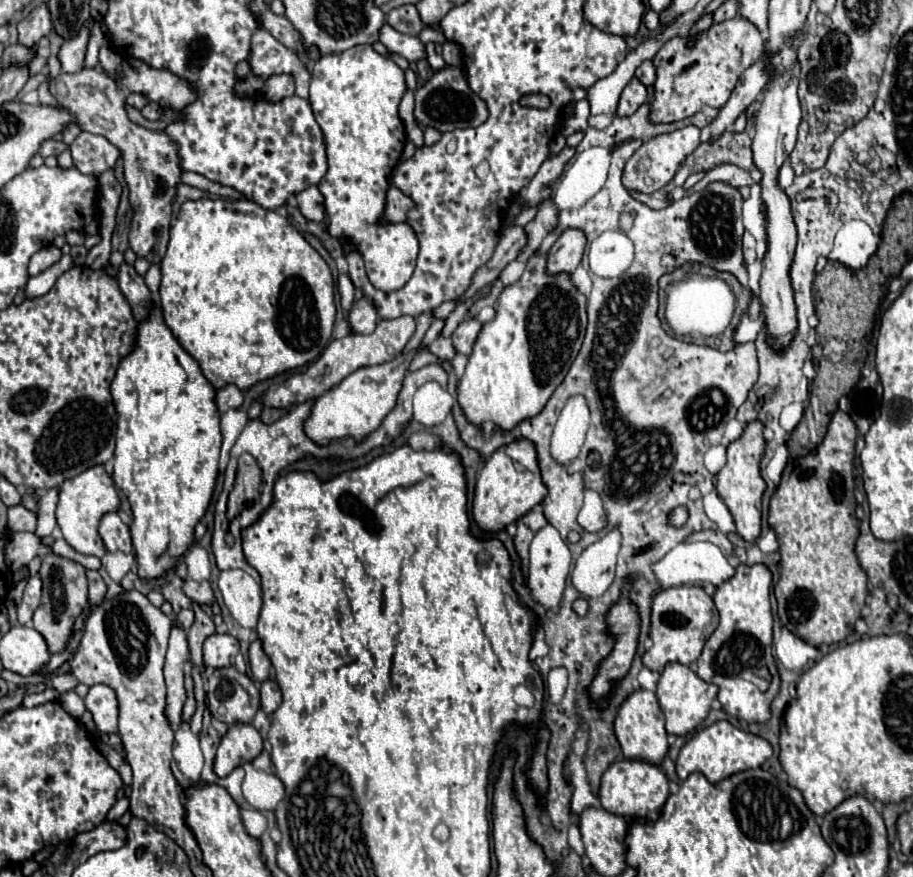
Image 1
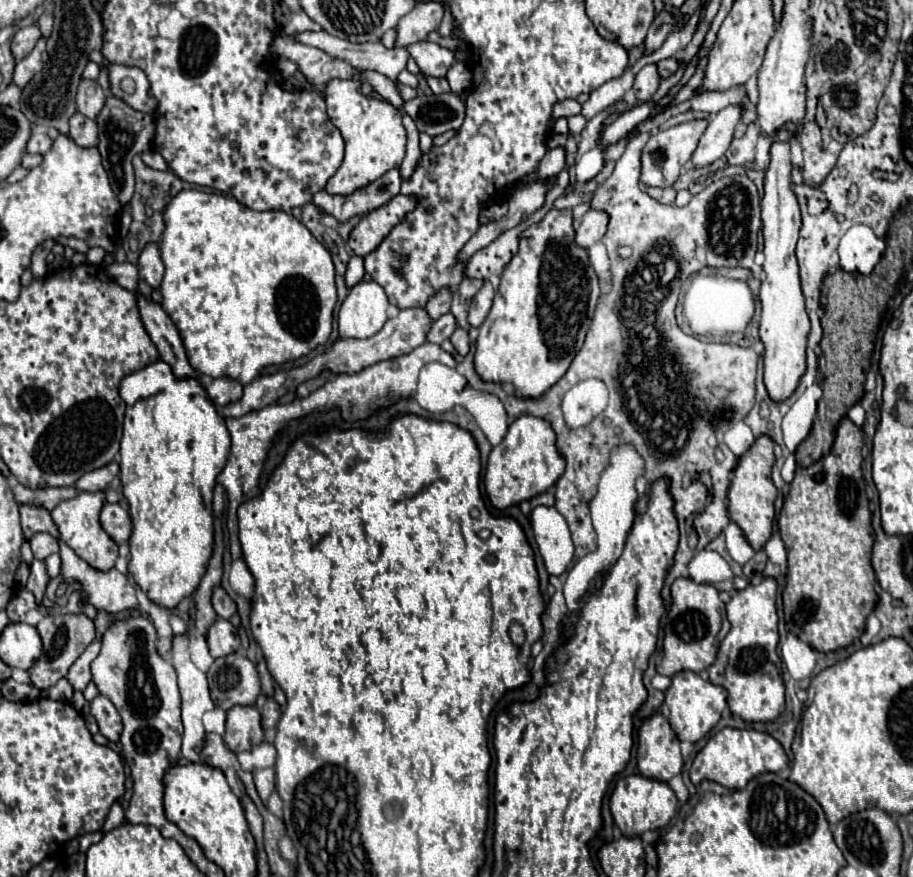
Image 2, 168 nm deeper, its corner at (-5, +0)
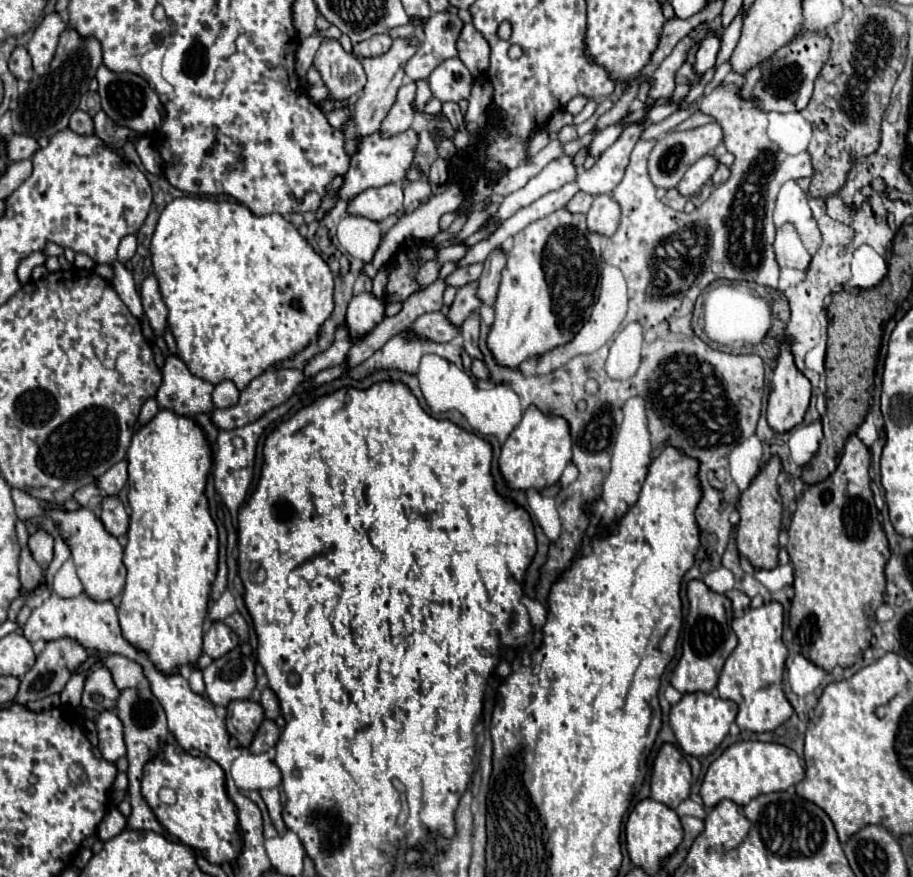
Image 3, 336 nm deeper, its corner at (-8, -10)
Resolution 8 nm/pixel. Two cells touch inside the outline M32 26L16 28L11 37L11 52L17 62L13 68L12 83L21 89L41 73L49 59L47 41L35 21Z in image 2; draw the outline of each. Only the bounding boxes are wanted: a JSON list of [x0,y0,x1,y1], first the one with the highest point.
[[11,21,43,60],[12,38,49,89]]

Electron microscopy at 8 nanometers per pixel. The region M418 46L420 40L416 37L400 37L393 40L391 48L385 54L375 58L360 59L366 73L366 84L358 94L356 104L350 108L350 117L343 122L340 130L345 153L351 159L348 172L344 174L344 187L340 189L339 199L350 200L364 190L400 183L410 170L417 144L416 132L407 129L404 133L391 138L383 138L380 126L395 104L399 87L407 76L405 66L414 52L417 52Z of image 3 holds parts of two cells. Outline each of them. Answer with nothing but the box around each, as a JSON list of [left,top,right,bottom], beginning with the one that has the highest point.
[[340,37,420,158],[339,129,417,200]]

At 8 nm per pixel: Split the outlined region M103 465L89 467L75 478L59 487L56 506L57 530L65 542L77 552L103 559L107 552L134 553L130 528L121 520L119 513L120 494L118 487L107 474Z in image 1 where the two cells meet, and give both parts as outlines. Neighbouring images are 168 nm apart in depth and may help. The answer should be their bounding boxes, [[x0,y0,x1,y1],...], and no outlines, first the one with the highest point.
[[56,465,121,559],[98,511,134,553]]

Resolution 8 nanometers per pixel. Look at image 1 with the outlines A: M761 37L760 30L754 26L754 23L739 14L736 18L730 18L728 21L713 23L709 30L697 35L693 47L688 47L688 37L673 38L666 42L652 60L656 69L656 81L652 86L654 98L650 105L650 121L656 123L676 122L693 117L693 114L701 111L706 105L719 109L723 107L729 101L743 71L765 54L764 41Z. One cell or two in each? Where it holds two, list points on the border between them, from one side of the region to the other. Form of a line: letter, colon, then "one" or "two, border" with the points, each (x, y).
A: one

